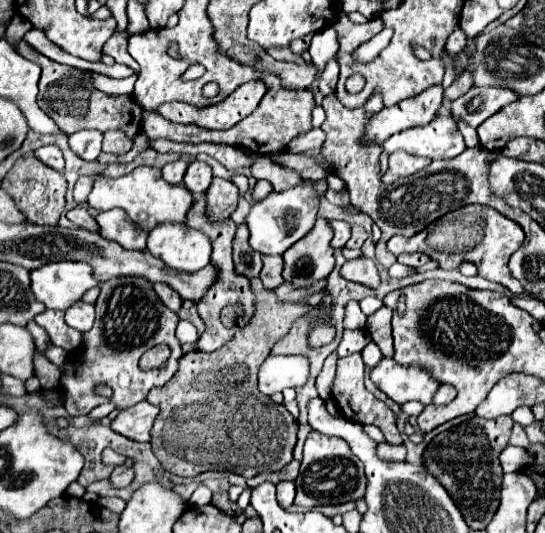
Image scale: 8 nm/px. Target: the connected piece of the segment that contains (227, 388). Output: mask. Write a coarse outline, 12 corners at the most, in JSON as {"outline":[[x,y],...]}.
{"outline":[[258,277],[252,319],[148,393],[174,475],[246,479],[292,461],[298,421],[258,367],[320,305]]}

